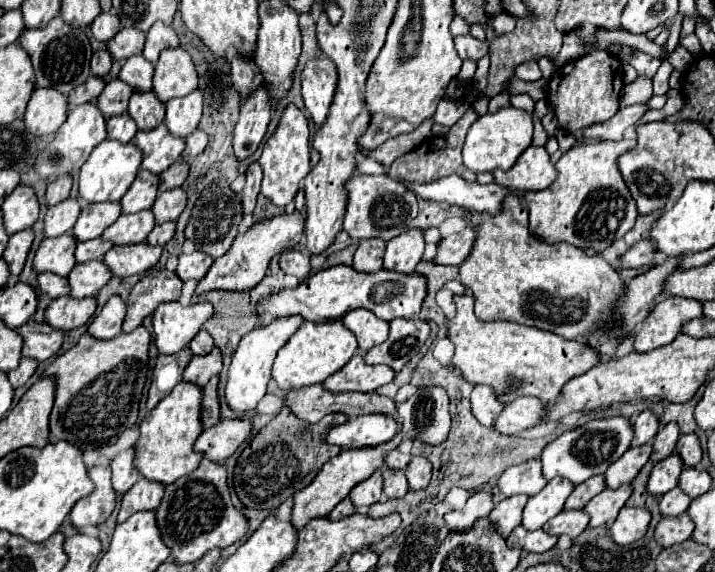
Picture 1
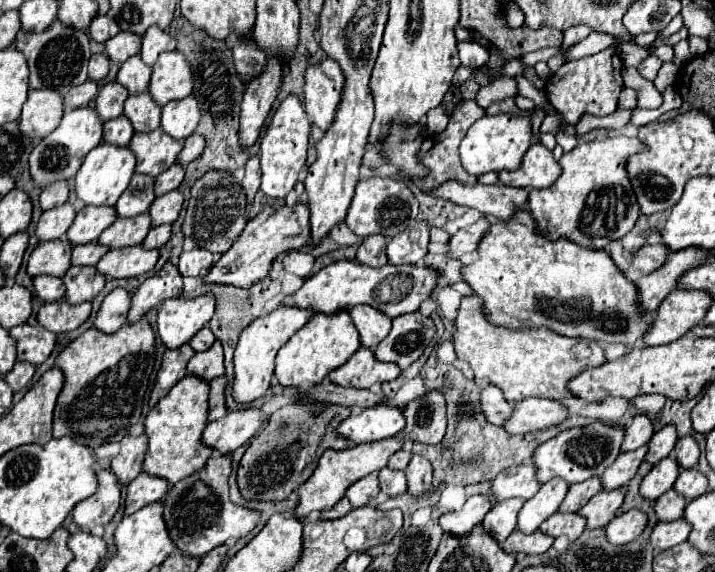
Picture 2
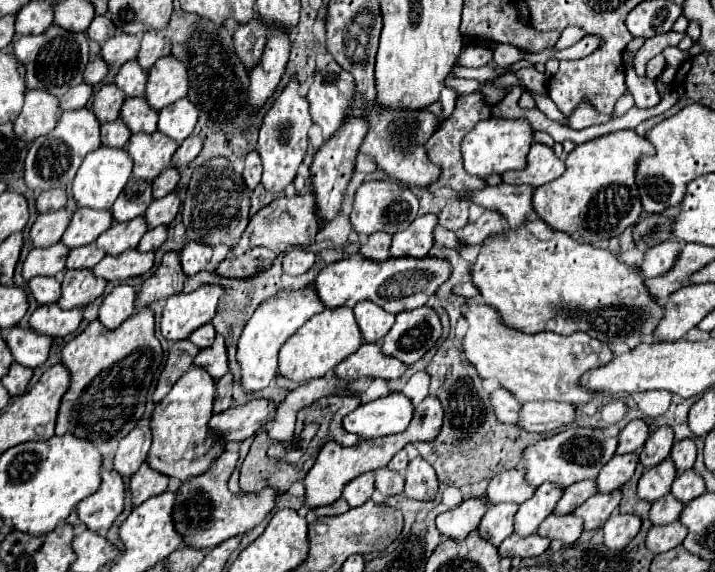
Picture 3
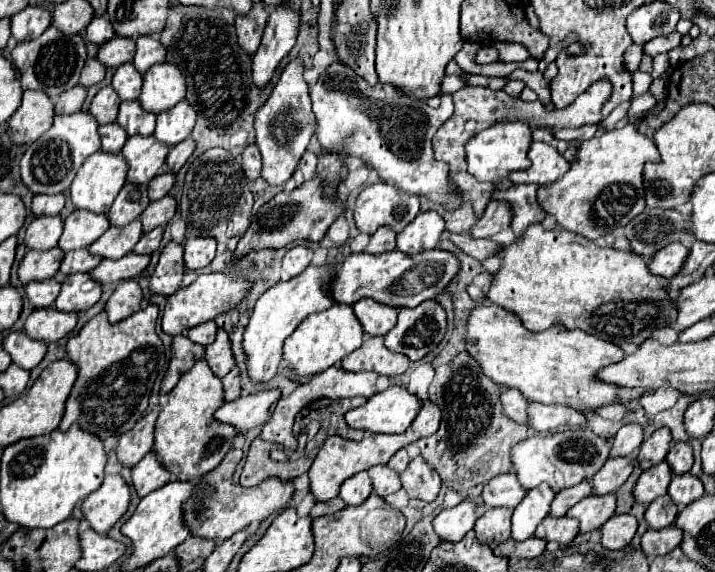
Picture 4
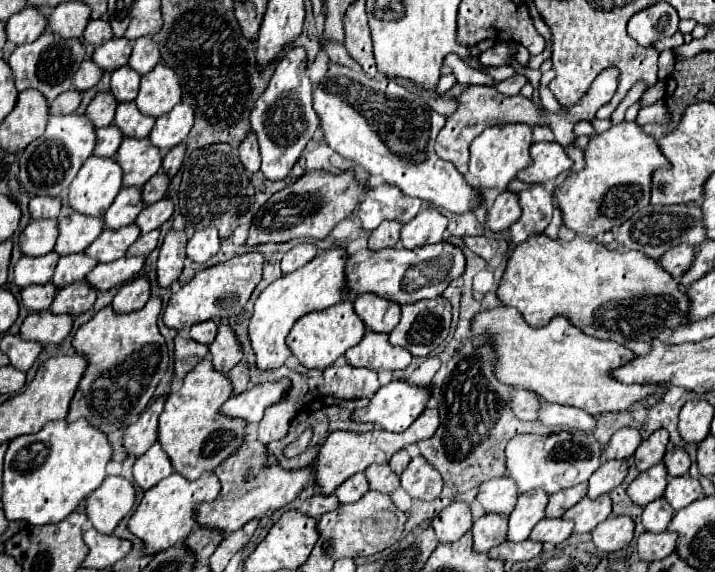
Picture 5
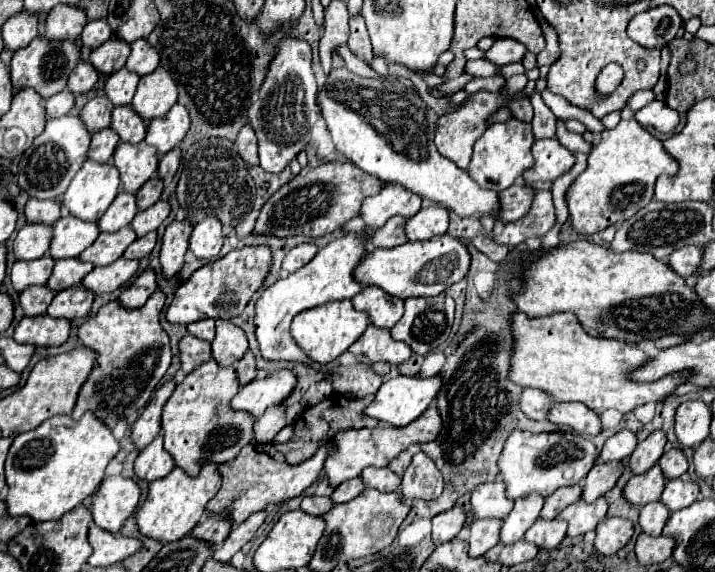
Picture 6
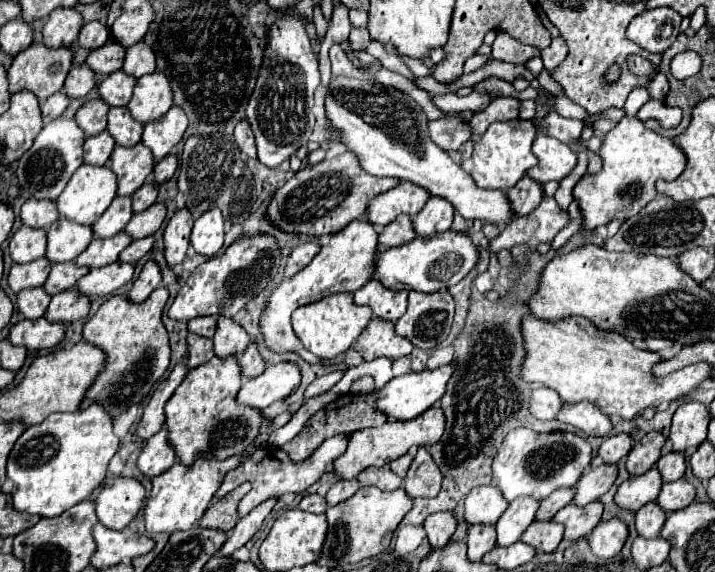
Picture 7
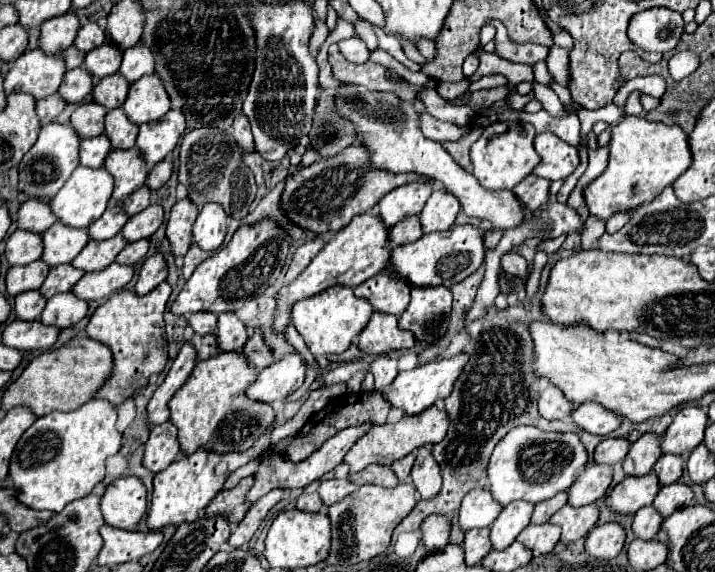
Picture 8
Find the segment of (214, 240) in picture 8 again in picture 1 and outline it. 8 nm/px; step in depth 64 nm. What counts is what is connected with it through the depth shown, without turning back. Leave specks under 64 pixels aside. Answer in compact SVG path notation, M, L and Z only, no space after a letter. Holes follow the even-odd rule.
M196 250L192 254L180 254L180 262L178 262L176 274L184 282L190 280L190 278L200 280L200 278L206 276L206 272L212 266L212 262L214 262L214 258L208 256L206 252L200 252L200 250Z

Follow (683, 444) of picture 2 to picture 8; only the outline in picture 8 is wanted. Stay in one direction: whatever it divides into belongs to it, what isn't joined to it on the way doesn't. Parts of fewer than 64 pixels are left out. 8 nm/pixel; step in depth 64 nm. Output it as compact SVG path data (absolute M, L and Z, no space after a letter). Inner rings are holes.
M660 456L658 462L654 464L654 472L662 486L676 482L682 476L682 470L684 470L684 462L680 456Z

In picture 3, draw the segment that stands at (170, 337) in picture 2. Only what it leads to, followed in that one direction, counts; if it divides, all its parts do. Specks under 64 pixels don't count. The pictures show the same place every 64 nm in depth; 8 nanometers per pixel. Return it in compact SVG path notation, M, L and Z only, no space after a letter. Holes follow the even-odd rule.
M202 284L194 292L180 292L166 300L160 330L166 340L184 340L198 326L212 320L220 296L226 288L220 284Z

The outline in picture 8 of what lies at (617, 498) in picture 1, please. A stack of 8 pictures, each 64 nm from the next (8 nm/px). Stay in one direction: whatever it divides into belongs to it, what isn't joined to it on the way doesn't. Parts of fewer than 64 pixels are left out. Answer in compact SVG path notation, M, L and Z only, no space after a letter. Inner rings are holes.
M566 504L548 522L562 526L562 536L560 536L562 544L572 544L578 538L584 538L596 524L596 520L598 520L598 508L594 504L580 508L572 508Z

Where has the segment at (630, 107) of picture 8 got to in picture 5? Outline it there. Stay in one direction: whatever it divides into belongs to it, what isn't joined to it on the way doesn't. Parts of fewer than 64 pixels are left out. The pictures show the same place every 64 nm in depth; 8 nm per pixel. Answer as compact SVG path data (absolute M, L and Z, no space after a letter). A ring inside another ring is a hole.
M658 80L658 84L646 88L646 92L644 92L642 98L638 100L638 104L640 104L640 106L650 106L650 104L662 100L662 98L664 98L664 80Z

